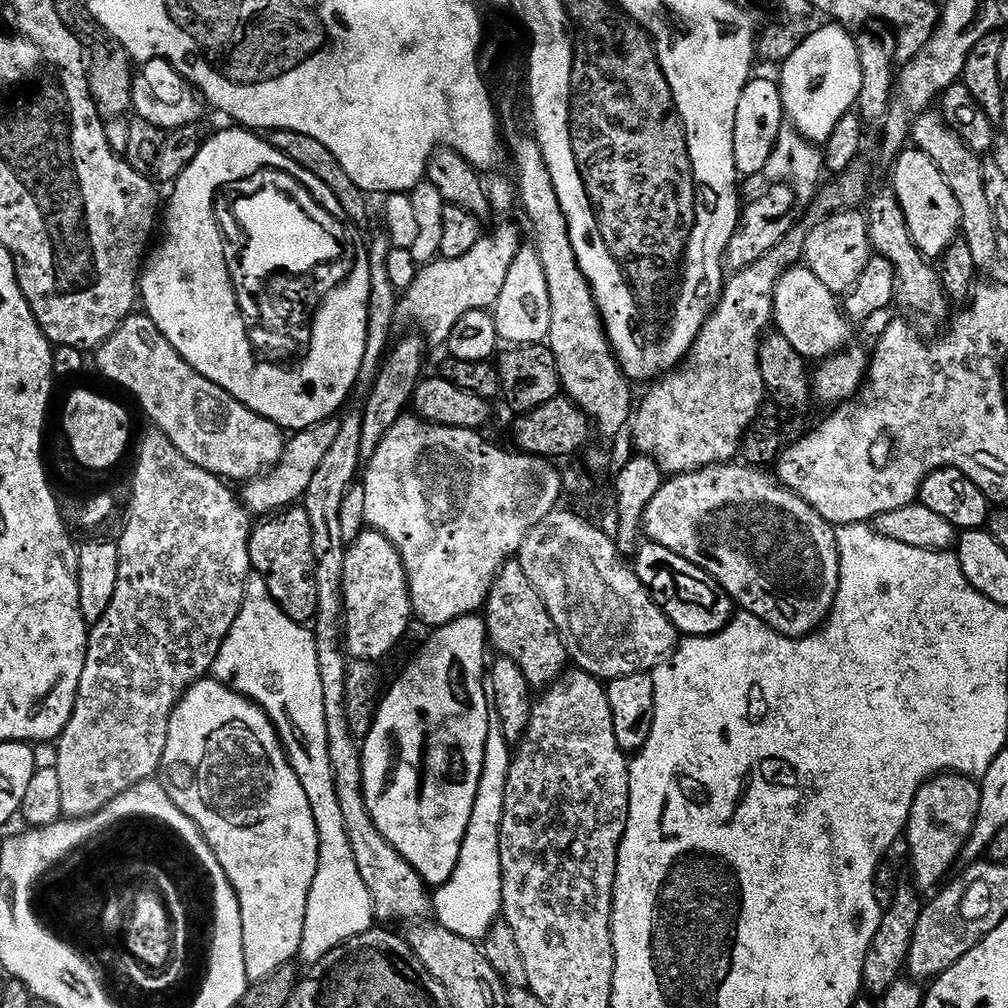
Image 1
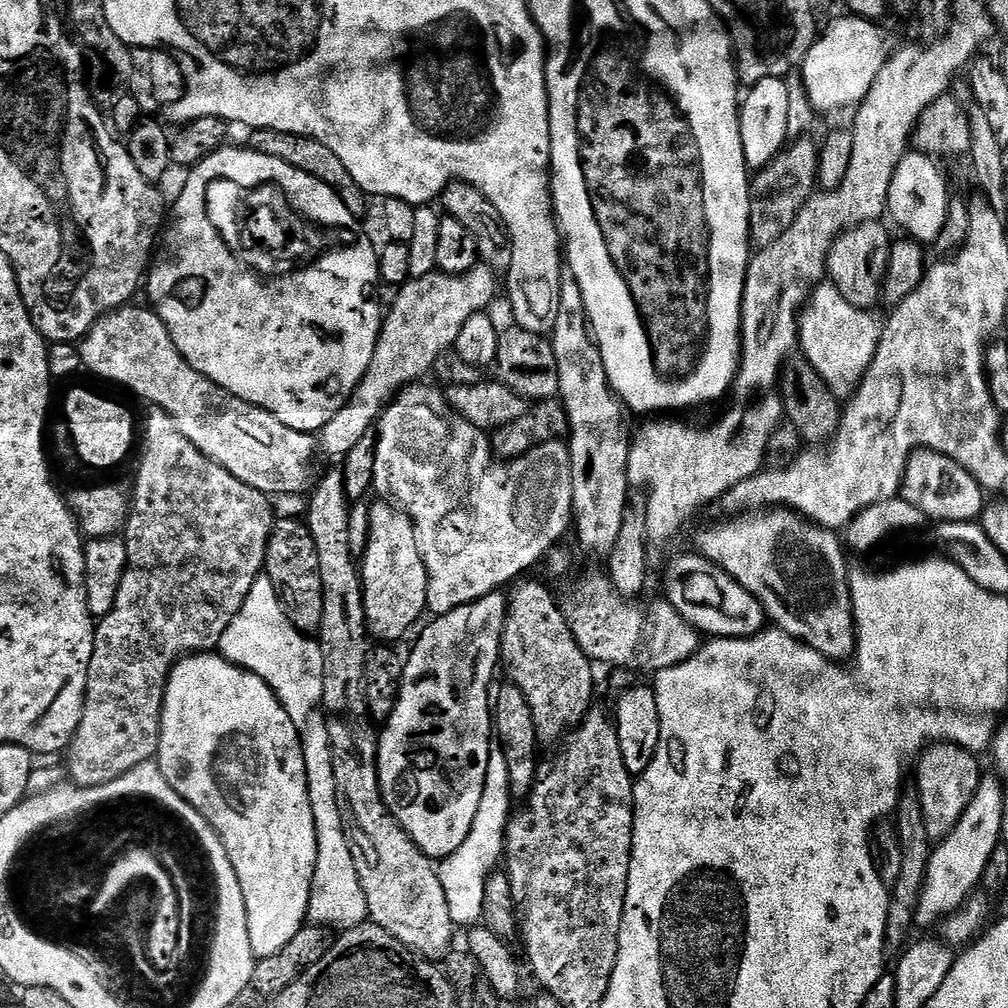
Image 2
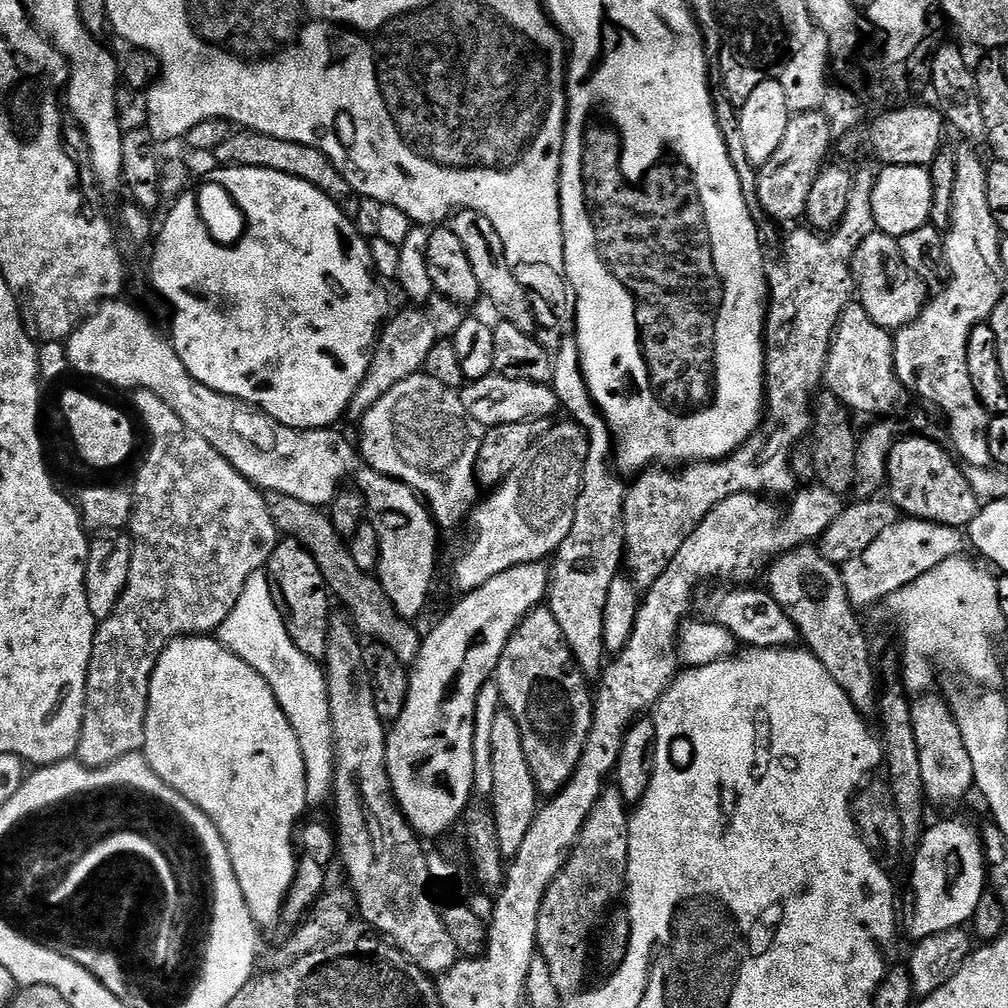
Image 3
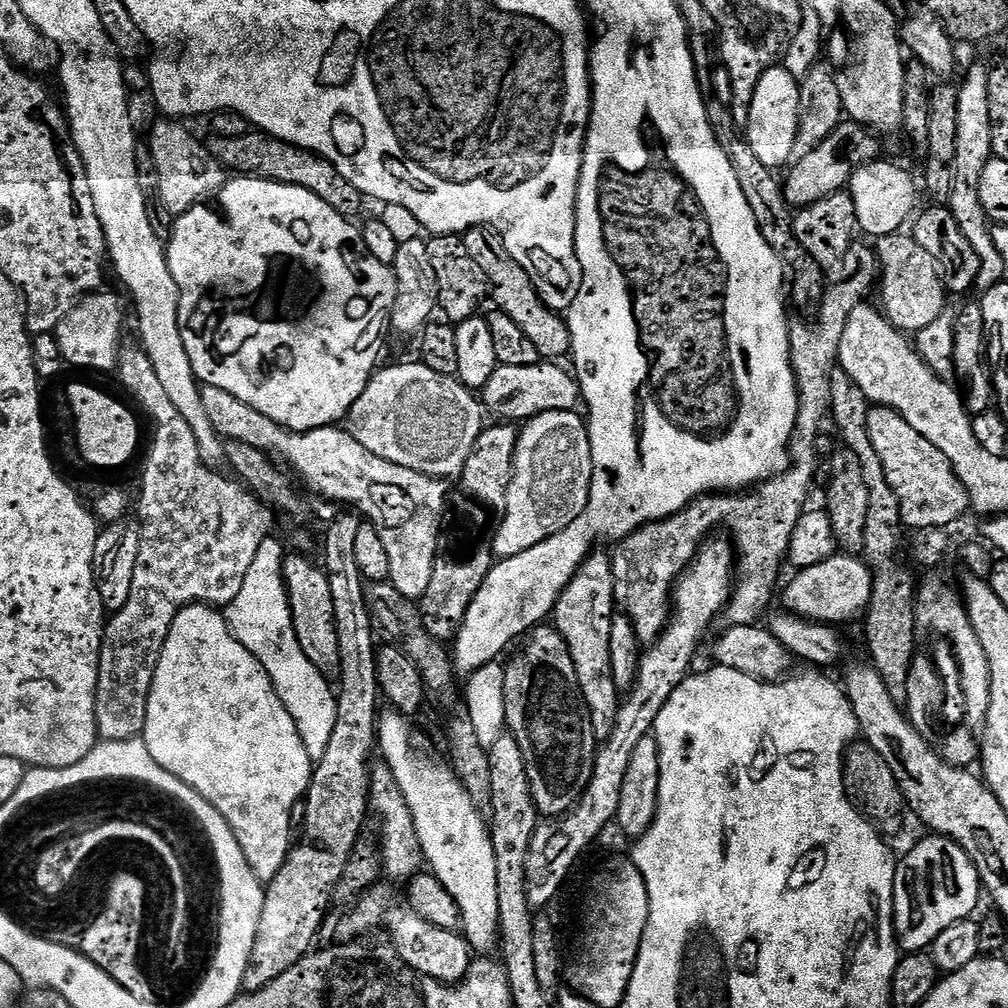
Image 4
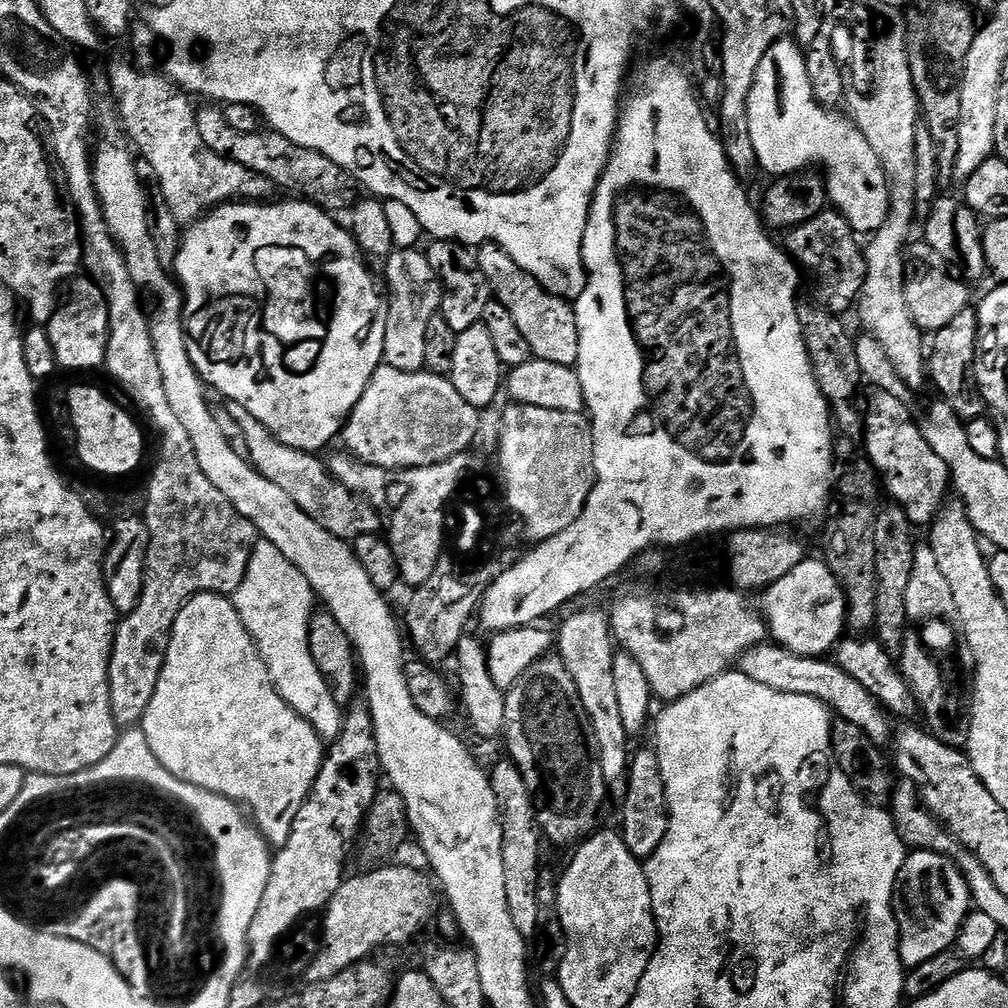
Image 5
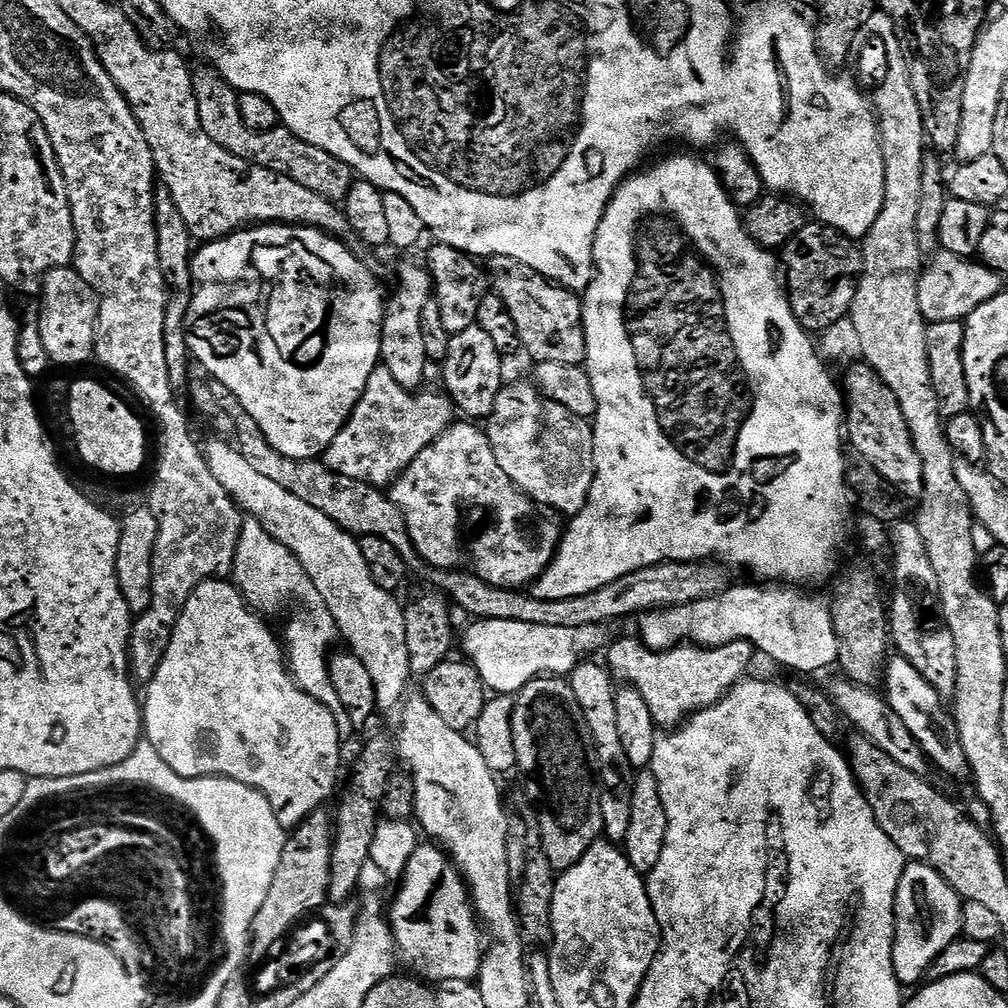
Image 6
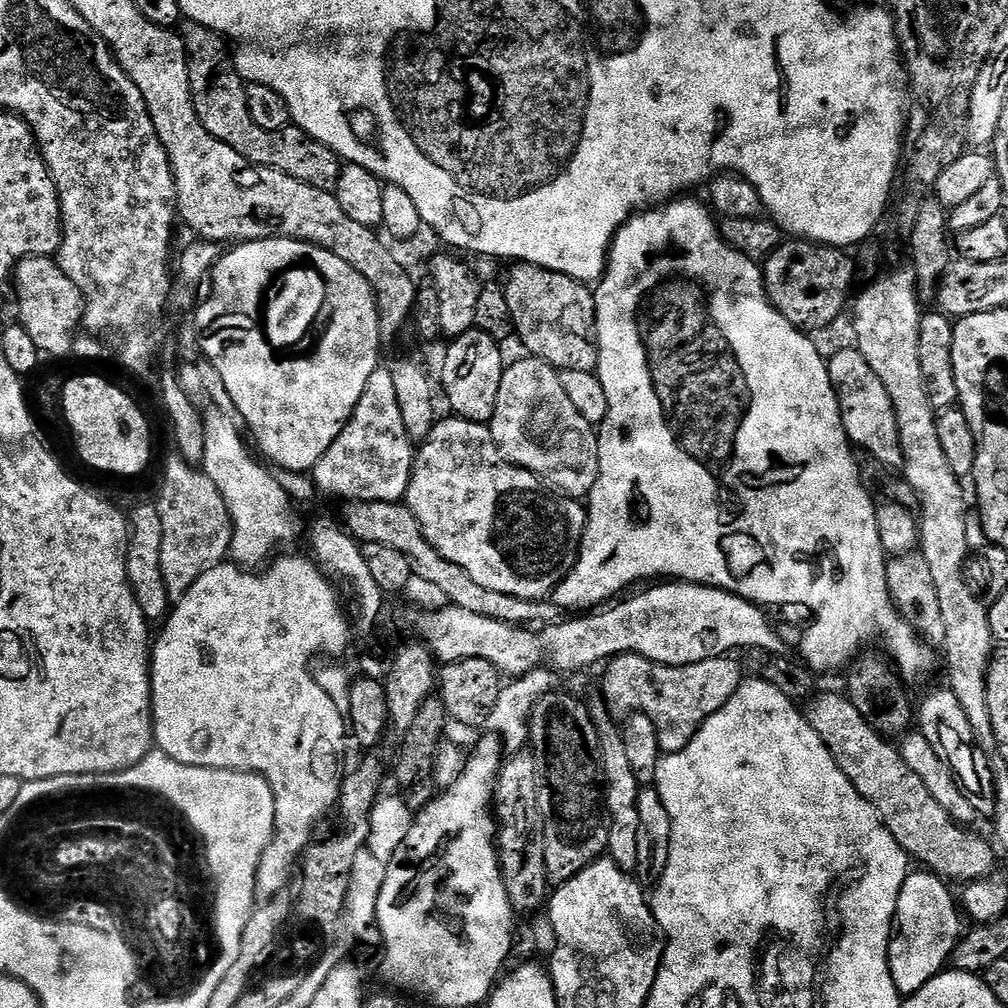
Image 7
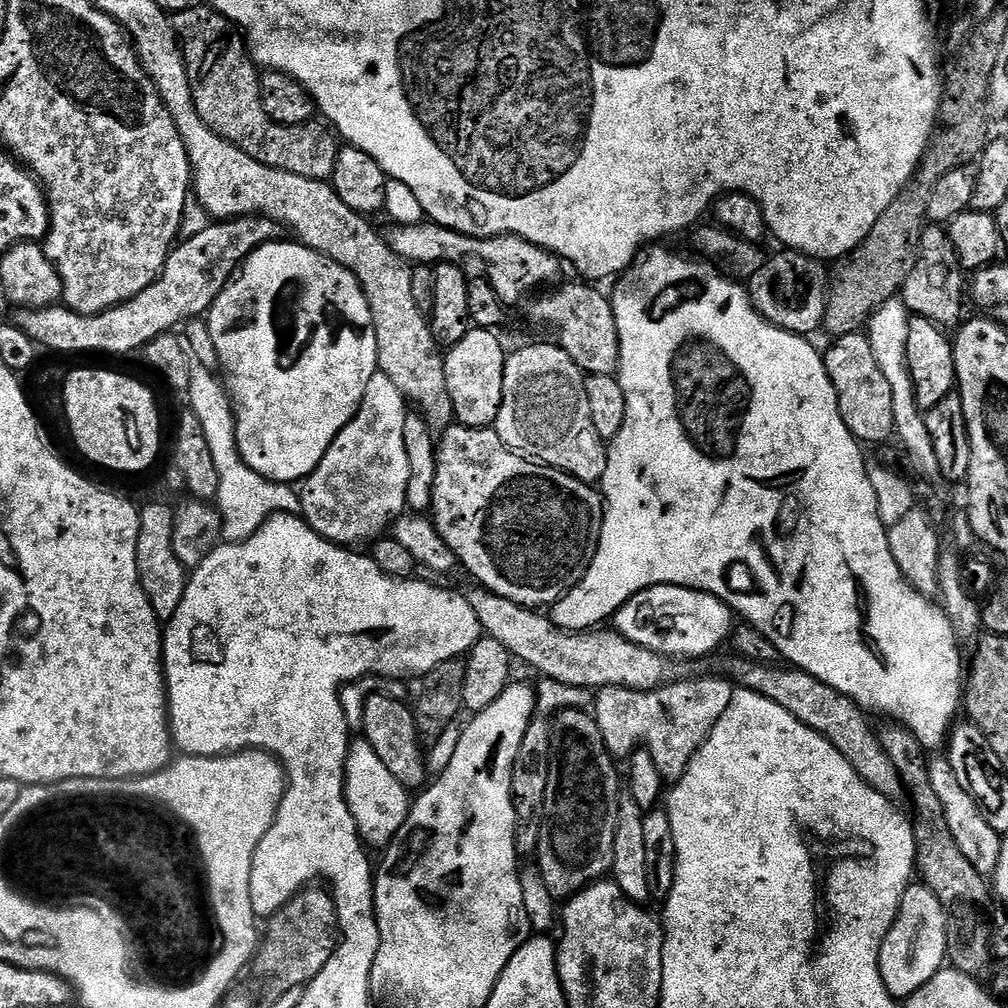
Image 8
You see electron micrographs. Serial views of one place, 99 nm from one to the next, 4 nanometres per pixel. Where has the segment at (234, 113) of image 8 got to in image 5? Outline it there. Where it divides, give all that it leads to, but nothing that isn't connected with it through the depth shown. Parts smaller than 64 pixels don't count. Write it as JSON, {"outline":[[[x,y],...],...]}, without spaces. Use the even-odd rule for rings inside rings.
{"outline":[[[201,107],[197,111],[198,134],[202,134],[202,142],[210,151],[218,154],[218,158],[238,162],[238,166],[246,166],[246,170],[254,170],[258,175],[271,180],[277,189],[285,188],[288,191],[285,193],[309,200],[311,204],[317,204],[329,214],[340,214],[336,212],[344,211],[347,213],[361,199],[362,192],[358,181],[346,169],[338,166],[338,162],[326,158],[326,154],[313,148],[299,148],[280,132],[272,132],[268,136],[243,136],[230,126],[230,122],[226,122],[223,107],[208,107],[212,108]]]}

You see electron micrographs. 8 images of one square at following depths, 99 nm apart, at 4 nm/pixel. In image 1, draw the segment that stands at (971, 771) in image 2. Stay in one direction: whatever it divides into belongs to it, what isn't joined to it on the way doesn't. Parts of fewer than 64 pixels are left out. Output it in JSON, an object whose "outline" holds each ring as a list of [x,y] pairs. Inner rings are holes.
{"outline":[[[941,774],[932,777],[918,790],[906,829],[908,852],[912,855],[912,876],[916,879],[917,889],[936,890],[949,879],[948,871],[955,866],[956,859],[959,861],[963,857],[964,847],[978,822],[981,802],[980,785],[971,776]]]}

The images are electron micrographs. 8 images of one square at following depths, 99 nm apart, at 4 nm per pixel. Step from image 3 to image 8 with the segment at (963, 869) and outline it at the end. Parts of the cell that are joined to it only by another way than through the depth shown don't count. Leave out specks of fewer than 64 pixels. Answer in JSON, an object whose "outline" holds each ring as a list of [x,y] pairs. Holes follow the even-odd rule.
{"outline":[[[923,882],[909,884],[900,903],[894,926],[886,934],[880,947],[880,973],[886,990],[897,1001],[903,1002],[912,996],[934,974],[945,967],[948,954],[948,919],[942,902]]]}

